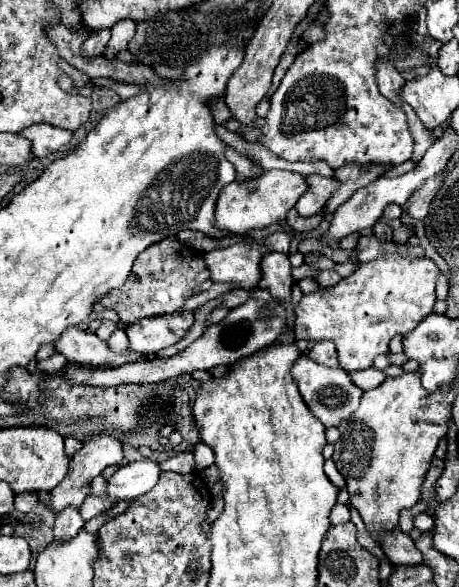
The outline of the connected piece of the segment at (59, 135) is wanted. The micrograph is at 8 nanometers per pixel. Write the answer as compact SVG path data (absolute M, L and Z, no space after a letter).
M38 123L38 125L32 125L28 129L24 129L20 133L22 137L30 139L32 143L32 153L42 159L42 157L48 157L56 151L60 151L62 147L66 147L72 139L72 133L66 131L66 129L60 129L60 127L54 127L54 125L48 125L48 123Z

